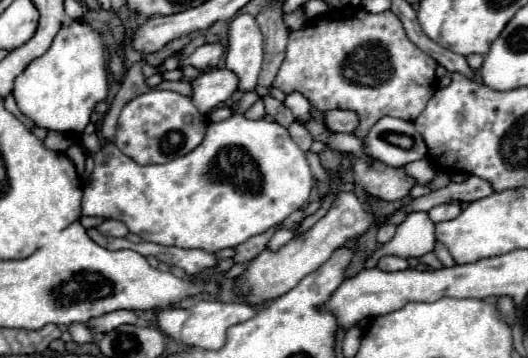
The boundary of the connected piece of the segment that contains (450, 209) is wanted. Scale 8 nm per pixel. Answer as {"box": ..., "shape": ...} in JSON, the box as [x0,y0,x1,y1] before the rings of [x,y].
{"box":[428,202,461,222],"shape":[[[450,202],[440,204],[432,208],[428,214],[433,222],[441,222],[441,220],[451,220],[456,218],[457,214],[461,213],[461,204],[457,202]]]}

